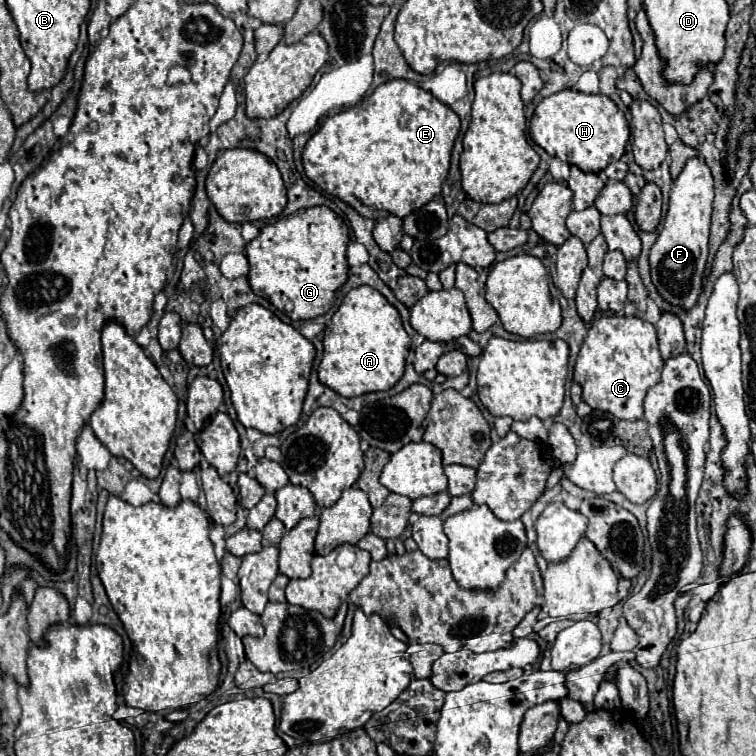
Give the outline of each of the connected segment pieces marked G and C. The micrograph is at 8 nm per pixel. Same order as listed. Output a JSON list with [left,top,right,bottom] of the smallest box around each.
[[244,207,348,321],[574,315,664,421]]

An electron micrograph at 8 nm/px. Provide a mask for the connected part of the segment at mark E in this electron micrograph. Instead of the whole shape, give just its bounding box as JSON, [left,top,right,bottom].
[302,79,460,221]

